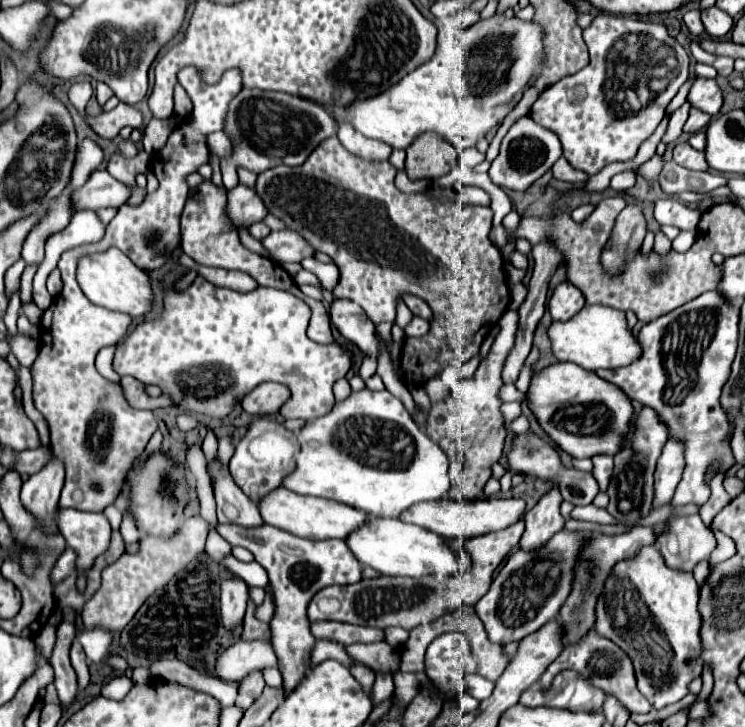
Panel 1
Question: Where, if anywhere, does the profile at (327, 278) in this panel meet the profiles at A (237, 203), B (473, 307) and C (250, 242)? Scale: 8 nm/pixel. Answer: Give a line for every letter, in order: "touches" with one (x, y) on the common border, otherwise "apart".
A: apart
B: touches (338, 274)
C: apart

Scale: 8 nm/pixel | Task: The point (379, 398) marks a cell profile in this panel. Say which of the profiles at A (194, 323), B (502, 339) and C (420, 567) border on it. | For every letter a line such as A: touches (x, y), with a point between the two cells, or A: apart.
A: touches (324, 415)
B: touches (432, 439)
C: touches (387, 517)

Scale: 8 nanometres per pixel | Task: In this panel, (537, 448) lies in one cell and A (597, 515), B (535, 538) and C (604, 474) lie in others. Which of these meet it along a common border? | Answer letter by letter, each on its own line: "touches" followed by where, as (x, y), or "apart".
A: touches (582, 505)
B: touches (559, 491)
C: touches (596, 481)

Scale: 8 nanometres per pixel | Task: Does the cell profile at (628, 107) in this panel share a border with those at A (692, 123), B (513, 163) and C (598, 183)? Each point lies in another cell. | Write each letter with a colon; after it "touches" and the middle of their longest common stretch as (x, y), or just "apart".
A: apart
B: touches (550, 130)
C: touches (613, 162)

